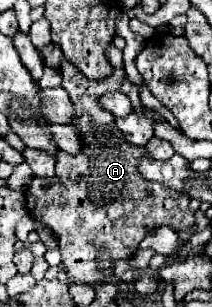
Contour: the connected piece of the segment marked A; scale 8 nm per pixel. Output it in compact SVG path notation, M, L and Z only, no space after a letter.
M62 57L60 65L62 89L68 91L74 103L74 125L82 131L82 155L70 155L60 151L56 157L54 177L34 177L26 187L26 207L38 223L52 229L62 253L62 267L72 283L96 285L104 281L96 261L96 247L108 247L114 261L130 257L140 241L158 227L170 227L172 231L188 231L196 227L194 213L188 203L190 197L178 191L170 191L160 183L150 183L138 175L138 159L150 155L144 147L134 147L122 139L116 129L114 115L104 107L98 107L98 99L108 91L120 91L126 71L114 69L110 79L90 81L70 59Z

